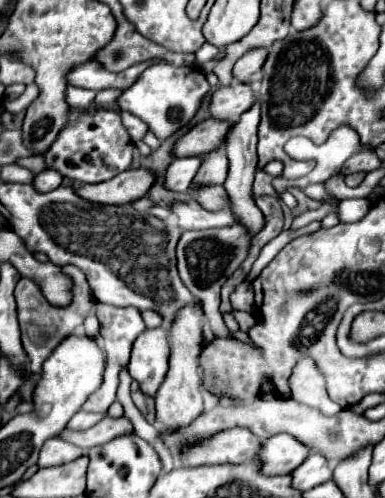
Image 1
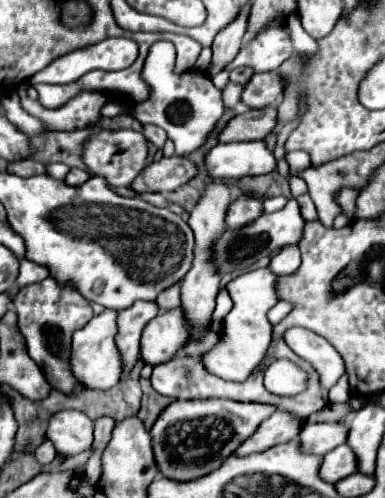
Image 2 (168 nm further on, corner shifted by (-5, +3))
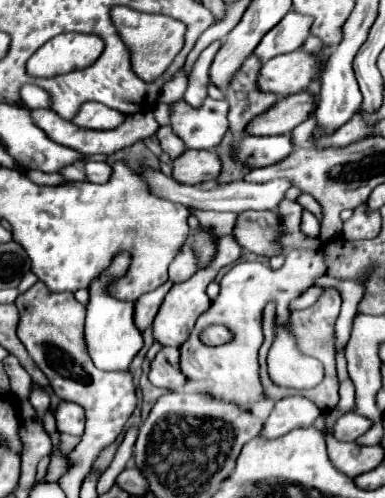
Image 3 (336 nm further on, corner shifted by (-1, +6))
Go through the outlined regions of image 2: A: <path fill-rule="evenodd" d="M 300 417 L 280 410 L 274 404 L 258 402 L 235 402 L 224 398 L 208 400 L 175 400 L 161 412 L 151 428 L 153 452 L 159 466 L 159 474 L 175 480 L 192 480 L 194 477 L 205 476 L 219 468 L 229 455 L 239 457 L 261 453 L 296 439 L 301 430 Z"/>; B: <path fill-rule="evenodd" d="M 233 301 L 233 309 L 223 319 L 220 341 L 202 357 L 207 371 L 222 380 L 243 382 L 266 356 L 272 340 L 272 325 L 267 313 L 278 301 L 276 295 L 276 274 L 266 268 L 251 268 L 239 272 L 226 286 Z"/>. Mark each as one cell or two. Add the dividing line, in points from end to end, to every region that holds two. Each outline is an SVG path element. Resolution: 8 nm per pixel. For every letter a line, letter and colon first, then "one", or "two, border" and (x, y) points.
A: two, border (277, 408), (257, 426), (232, 454)
B: one

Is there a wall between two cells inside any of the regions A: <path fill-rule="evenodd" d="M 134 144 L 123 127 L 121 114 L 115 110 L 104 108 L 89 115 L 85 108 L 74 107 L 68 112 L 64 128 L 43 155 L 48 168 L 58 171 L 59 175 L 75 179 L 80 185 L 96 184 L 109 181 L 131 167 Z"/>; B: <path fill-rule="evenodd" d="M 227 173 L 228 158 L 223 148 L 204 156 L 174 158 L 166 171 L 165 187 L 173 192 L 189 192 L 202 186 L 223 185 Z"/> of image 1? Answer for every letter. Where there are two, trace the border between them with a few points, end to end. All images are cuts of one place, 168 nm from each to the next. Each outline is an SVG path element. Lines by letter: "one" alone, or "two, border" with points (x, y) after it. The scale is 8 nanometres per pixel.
A: one
B: two, border (203, 156), (202, 162), (188, 187), (189, 189)

